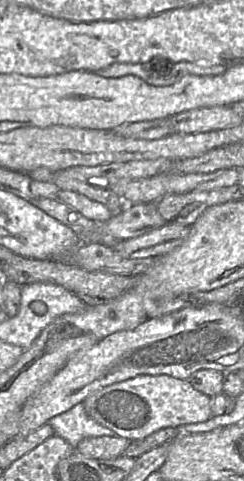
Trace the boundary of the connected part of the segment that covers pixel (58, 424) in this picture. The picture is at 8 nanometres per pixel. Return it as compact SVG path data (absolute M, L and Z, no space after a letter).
M83 403L50 419L48 424L55 435L67 441L73 449L84 439L94 437L115 437L116 433L92 419L86 412Z

